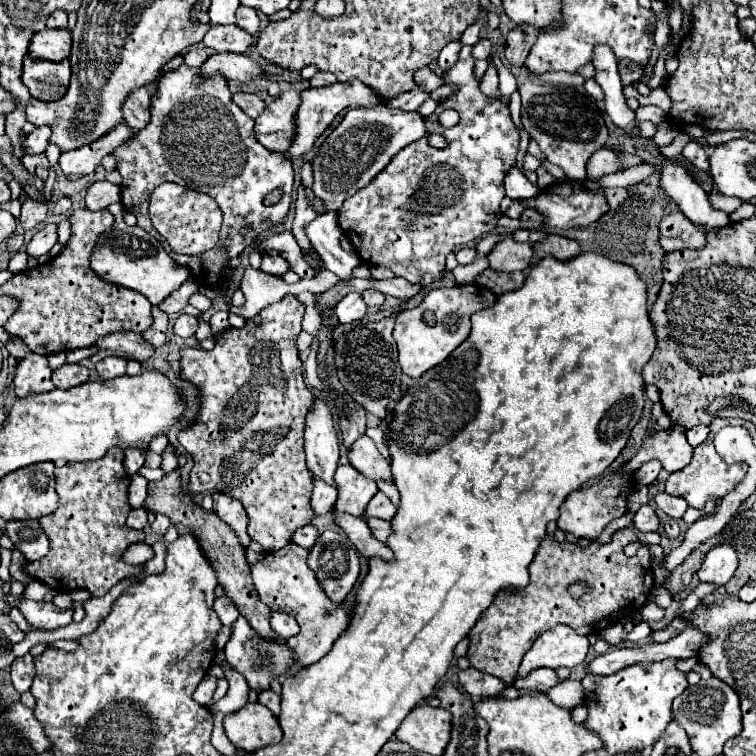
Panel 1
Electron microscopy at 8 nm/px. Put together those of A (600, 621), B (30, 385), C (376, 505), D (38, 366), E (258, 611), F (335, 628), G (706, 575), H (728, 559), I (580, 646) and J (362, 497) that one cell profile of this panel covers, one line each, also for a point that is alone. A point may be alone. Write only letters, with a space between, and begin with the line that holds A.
A
B D
C
E
F
G H
I
J

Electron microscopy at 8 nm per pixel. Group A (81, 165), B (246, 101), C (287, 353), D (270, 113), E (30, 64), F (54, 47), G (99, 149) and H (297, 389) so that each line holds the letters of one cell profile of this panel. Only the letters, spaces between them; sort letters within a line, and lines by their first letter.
A G
B
C H
D
E
F

